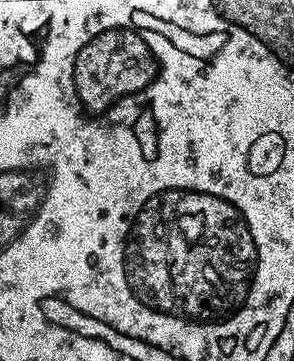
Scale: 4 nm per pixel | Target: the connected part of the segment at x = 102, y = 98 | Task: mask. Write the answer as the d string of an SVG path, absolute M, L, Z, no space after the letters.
M101 35L91 45L87 45L79 59L75 73L75 85L79 97L87 101L89 107L103 107L123 101L125 95L140 91L147 77L153 76L153 61L147 47L131 35Z

